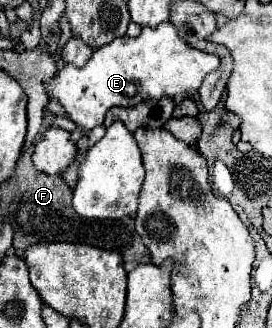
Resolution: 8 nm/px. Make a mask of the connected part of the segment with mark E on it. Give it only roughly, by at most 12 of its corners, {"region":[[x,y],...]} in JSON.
{"region":[[172,23],[66,63],[46,95],[88,135],[108,109],[194,95],[220,57]]}

